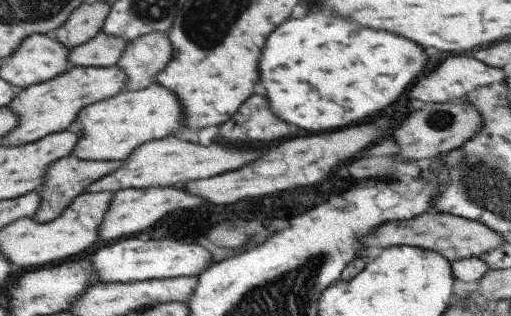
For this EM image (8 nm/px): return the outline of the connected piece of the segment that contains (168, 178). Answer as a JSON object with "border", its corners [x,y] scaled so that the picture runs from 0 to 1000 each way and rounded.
{"border":[[[323,434],[311,446],[292,446],[268,472],[245,503],[245,516],[225,535],[217,554],[198,560],[182,585],[166,592],[166,611],[194,611],[194,604],[233,604],[233,598],[280,598],[284,592],[307,592],[307,585],[339,585],[350,573],[370,566],[401,566],[417,560],[452,535],[468,535],[472,522],[503,503],[511,478],[495,472],[452,472],[436,459],[386,459],[370,446],[354,446],[346,434]]]}

